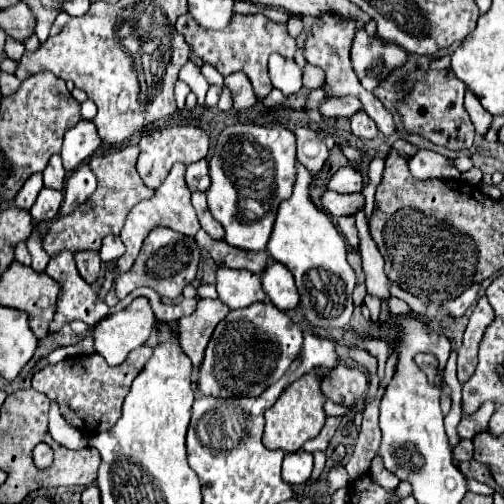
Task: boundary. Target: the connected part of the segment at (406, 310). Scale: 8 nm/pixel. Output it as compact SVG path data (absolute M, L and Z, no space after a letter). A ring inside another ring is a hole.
M391 298L389 300L389 310L395 314L395 316L409 316L411 314L411 308L407 306L407 302L399 300L399 298Z

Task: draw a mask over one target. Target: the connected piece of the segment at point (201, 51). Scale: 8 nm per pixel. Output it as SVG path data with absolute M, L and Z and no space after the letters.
M183 14L177 18L177 32L185 36L185 40L189 42L191 50L203 60L213 64L223 76L229 76L237 70L245 72L249 76L249 80L253 82L255 94L259 100L263 100L265 94L271 92L271 78L269 78L269 70L267 70L267 60L273 52L283 54L285 58L295 58L297 52L297 44L295 38L289 36L287 26L285 24L277 24L269 18L265 18L263 14L237 14L233 18L233 24L229 26L229 30L207 30L203 26L199 26L191 14Z

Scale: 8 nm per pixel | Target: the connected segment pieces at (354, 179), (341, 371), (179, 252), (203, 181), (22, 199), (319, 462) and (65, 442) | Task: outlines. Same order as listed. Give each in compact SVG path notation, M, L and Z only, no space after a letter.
M343 166L339 168L331 178L329 178L329 184L327 184L329 190L335 190L335 192L361 192L363 188L363 178L359 174L359 170L355 170L353 166Z
M339 362L333 374L325 378L323 390L325 396L335 404L351 408L367 390L367 376L361 370L349 368L345 362Z
M155 226L149 236L143 242L143 248L133 264L133 268L115 280L115 294L117 298L125 298L131 290L139 286L151 286L155 288L161 296L167 298L179 298L183 288L191 284L197 278L201 264L201 252L193 236L183 236L167 226Z
M205 158L187 166L185 182L191 188L191 192L195 192L195 190L207 190L209 188L209 164L207 164Z
M33 174L29 176L29 180L23 184L23 188L17 192L15 196L15 206L17 208L23 208L23 210L29 210L39 194L39 190L43 188L43 176L41 174Z
M322 451L314 452L313 457L314 457L314 468L312 470L311 478L307 482L309 484L319 479L319 476L321 475L327 460L325 452Z
M51 402L51 410L49 410L49 432L53 440L65 448L79 450L87 446L87 436L63 420L63 416L59 414L59 406L55 402Z

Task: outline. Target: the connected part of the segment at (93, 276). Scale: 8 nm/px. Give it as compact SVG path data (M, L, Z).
M79 250L75 254L75 262L77 262L77 270L81 274L81 278L85 278L85 282L95 282L101 270L101 256L97 250Z

